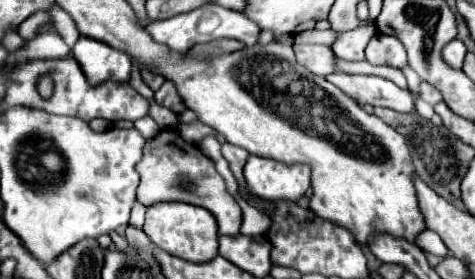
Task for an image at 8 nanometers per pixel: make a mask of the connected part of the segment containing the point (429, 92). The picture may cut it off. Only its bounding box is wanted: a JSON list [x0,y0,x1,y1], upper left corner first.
[420,83,442,105]

